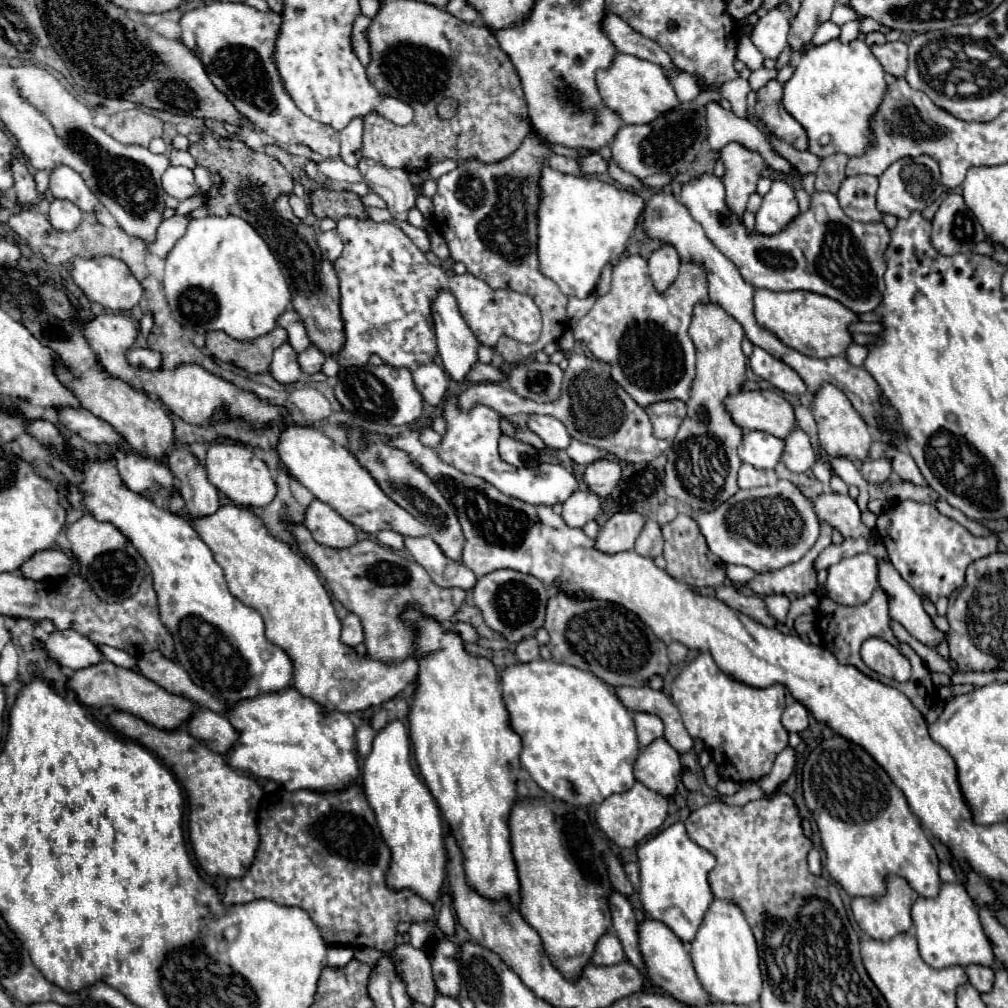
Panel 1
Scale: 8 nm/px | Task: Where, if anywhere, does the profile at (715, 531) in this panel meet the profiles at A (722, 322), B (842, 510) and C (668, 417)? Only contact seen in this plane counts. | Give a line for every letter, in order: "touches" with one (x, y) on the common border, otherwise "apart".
A: touches (718, 506)
B: touches (815, 511)
C: apart

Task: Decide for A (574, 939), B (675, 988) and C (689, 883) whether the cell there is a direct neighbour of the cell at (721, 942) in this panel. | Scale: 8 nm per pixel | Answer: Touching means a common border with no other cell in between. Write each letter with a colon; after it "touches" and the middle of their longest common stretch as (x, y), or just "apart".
A: apart
B: touches (696, 974)
C: touches (702, 922)

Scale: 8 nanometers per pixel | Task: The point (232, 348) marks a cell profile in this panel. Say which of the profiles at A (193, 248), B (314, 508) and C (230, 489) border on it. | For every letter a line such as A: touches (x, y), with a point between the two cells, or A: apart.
A: touches (236, 338)
B: apart
C: apart

